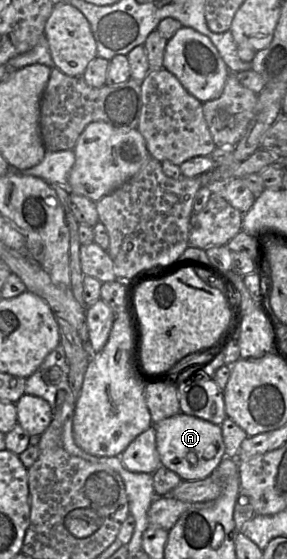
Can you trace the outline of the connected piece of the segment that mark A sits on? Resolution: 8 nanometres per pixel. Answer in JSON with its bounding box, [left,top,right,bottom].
[153,412,225,480]

